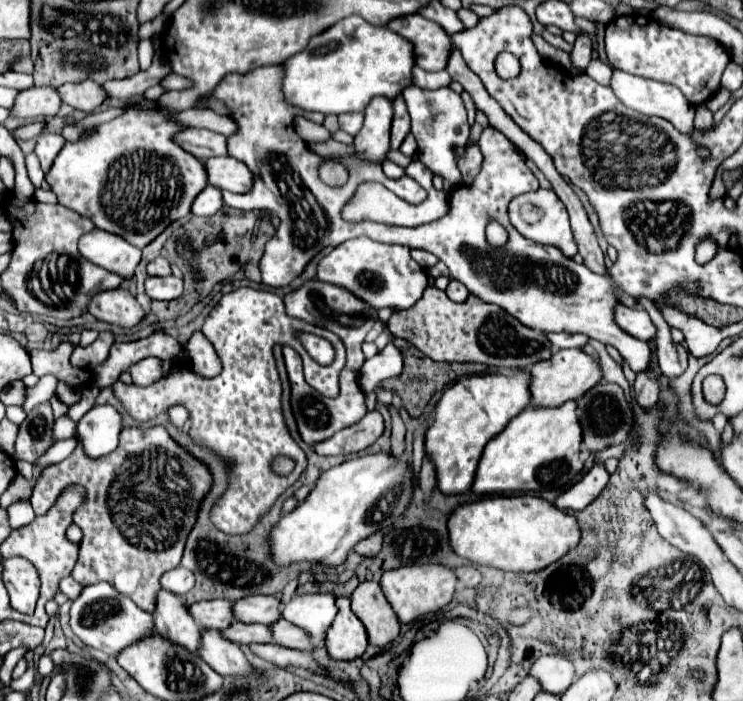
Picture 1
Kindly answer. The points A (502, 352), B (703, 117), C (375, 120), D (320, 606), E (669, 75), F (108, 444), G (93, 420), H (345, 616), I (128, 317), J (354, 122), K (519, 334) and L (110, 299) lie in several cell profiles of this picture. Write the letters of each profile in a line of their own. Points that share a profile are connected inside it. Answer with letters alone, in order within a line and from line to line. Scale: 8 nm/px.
A K
B
C
D
E
F G
H
I L
J

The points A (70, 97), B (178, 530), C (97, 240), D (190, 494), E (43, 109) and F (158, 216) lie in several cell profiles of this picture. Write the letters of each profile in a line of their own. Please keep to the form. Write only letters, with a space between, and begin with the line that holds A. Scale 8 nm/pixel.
A
B D
C
E
F

